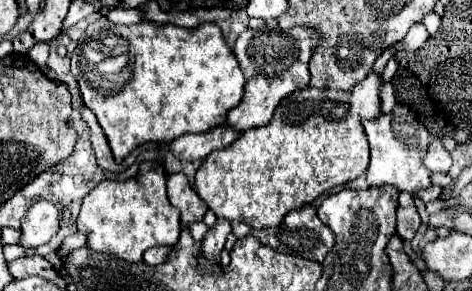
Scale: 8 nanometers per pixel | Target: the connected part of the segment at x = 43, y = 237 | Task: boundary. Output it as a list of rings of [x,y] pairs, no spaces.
[[[48,200],[36,202],[22,218],[20,244],[26,248],[36,248],[36,246],[50,242],[50,238],[58,234],[60,218],[62,218],[62,214],[56,208],[56,204],[52,204]]]

